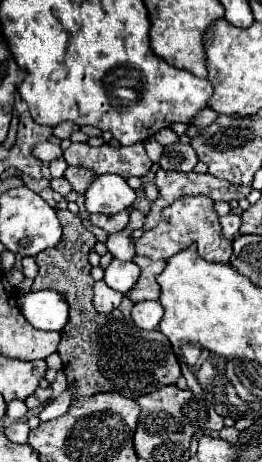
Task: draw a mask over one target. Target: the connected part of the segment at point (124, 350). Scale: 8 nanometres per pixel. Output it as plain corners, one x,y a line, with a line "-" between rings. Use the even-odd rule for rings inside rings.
58,210
58,220
64,228
58,246
48,248
36,256
38,276
32,288
52,288
60,292
70,306
68,324
62,328
62,342
58,354
66,374
68,388
74,388
74,398
92,396
100,392
118,392
126,398
138,398
150,394
162,386
176,384
180,378
180,366
176,354
162,336
160,330
140,330
132,324
132,302
122,300
120,308
110,314
98,314
92,306
92,276
88,254
96,244
96,238
86,230
76,214
70,210

